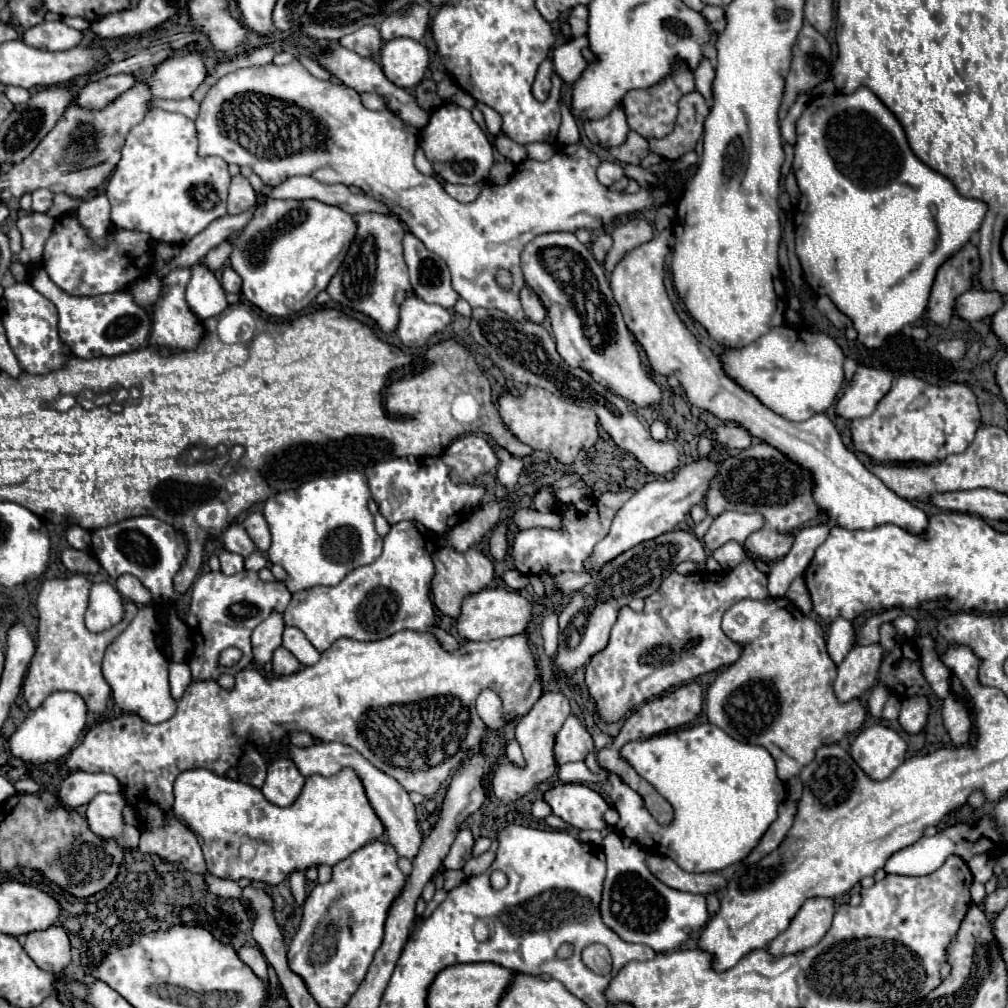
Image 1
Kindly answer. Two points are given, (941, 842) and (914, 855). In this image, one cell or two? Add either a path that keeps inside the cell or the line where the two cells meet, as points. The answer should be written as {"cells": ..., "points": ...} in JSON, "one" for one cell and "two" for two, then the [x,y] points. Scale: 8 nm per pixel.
{"cells":"one","points":[[930,852]]}

